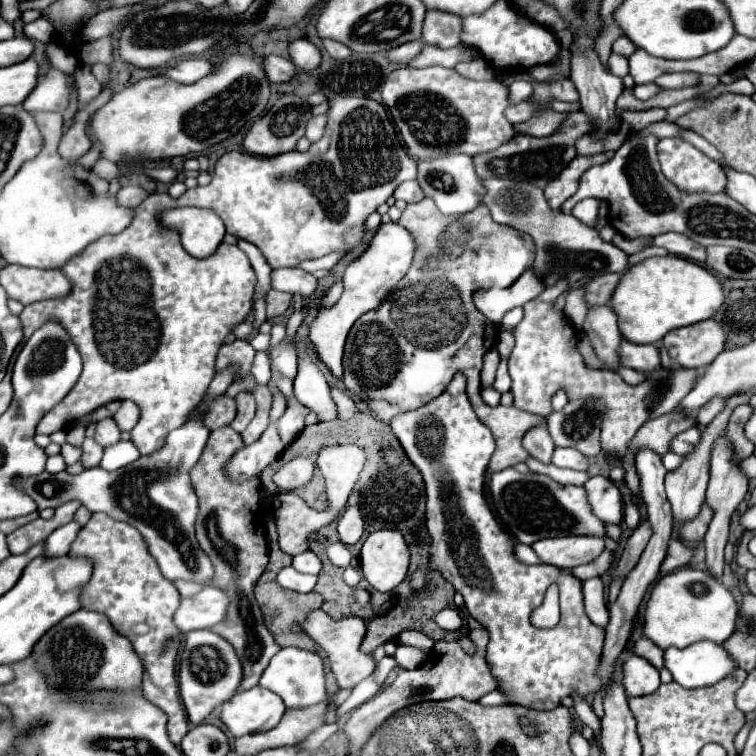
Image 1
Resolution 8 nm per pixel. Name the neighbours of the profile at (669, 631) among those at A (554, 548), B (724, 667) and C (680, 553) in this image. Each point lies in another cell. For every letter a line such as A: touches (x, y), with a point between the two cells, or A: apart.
A: apart
B: touches (693, 643)
C: touches (674, 570)

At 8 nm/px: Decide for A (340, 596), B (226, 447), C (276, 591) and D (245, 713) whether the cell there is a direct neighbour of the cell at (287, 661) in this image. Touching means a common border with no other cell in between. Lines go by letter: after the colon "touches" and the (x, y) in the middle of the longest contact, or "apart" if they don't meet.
A: apart
B: touches (268, 664)
C: touches (298, 648)
D: touches (274, 693)

